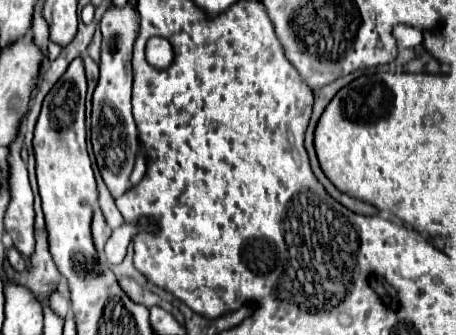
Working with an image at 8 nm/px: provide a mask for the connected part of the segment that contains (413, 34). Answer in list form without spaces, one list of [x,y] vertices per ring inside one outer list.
[[[395,26],[393,38],[397,40],[399,48],[415,48],[421,44],[421,32],[413,26]]]

